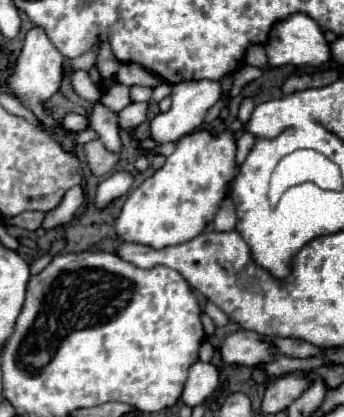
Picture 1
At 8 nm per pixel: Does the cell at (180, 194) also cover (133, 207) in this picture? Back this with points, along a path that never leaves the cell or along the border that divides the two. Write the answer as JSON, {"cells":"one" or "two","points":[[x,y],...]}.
{"cells":"one","points":[[155,214]]}

